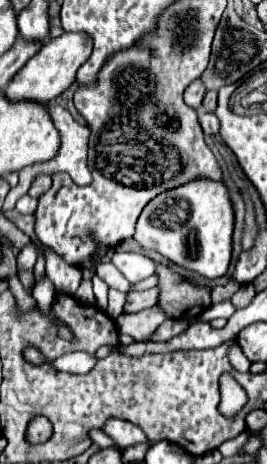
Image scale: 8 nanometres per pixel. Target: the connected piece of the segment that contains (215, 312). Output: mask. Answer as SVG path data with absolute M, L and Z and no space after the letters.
M223 300L223 302L219 302L219 304L213 304L205 310L205 312L201 313L199 316L199 320L202 322L210 322L216 318L224 318L229 319L229 316L235 312L235 308L233 308L233 304L229 302L229 300Z

